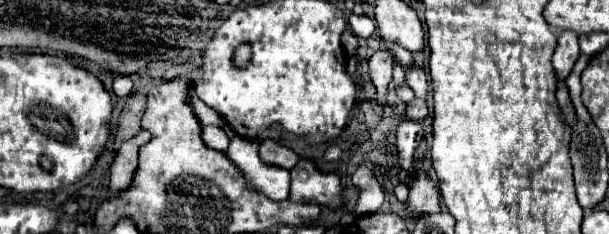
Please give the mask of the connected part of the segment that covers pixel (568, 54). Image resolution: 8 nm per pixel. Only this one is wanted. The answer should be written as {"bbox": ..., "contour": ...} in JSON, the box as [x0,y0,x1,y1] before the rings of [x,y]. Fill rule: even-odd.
{"bbox":[554,32,580,80],"contour":[[[560,32],[558,34],[558,48],[554,52],[554,70],[560,80],[566,80],[570,74],[574,62],[580,56],[580,46],[578,46],[578,34],[574,32]]]}

